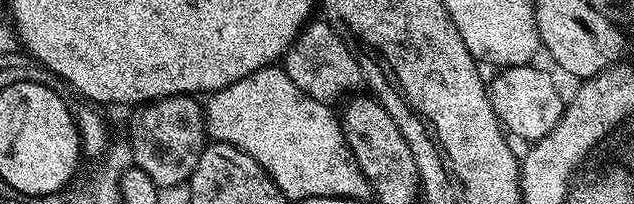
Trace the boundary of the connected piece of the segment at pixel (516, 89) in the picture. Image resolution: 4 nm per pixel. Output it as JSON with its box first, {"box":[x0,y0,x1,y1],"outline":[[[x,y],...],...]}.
{"box":[487,65,565,143],"outline":[[[535,65],[502,69],[496,75],[493,81],[490,80],[487,88],[489,102],[502,128],[509,135],[515,135],[528,143],[547,135],[562,117],[565,102],[552,77],[547,72],[535,68]]]}

